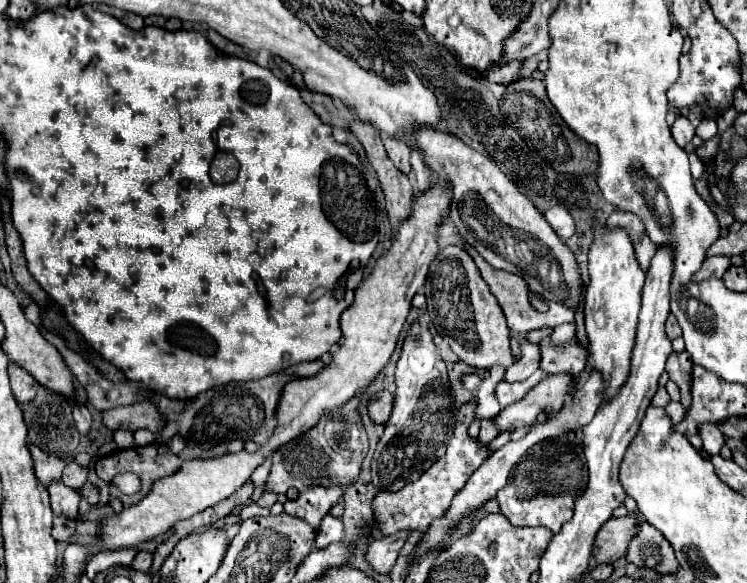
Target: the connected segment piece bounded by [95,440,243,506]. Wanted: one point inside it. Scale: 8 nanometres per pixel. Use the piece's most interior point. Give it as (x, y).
(150, 462)

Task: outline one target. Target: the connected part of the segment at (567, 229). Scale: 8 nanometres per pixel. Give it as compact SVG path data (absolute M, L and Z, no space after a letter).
M555 206L555 208L549 208L543 212L545 220L551 224L551 228L557 232L557 236L561 240L567 240L573 236L575 232L575 224L573 224L573 218L571 214L563 208L563 206Z

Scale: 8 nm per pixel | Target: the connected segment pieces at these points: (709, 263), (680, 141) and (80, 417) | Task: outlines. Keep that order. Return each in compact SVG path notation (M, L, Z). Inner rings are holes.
M713 256L703 262L703 266L693 274L693 282L701 282L707 278L721 278L725 270L729 268L729 258L727 256Z
M677 116L677 120L675 120L673 126L671 126L671 134L673 134L677 146L679 146L679 148L685 148L685 146L693 140L693 136L695 136L695 128L691 126L691 122L689 122L687 118Z
M73 408L73 420L75 420L75 428L81 436L87 436L91 430L91 414L87 408Z

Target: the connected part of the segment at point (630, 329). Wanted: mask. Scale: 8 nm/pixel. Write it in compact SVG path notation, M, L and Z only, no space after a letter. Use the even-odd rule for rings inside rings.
M595 220L593 244L589 248L589 284L585 288L585 330L595 368L607 384L607 398L615 396L629 376L629 356L635 344L637 314L645 272L641 270L629 234L623 228L601 226Z

